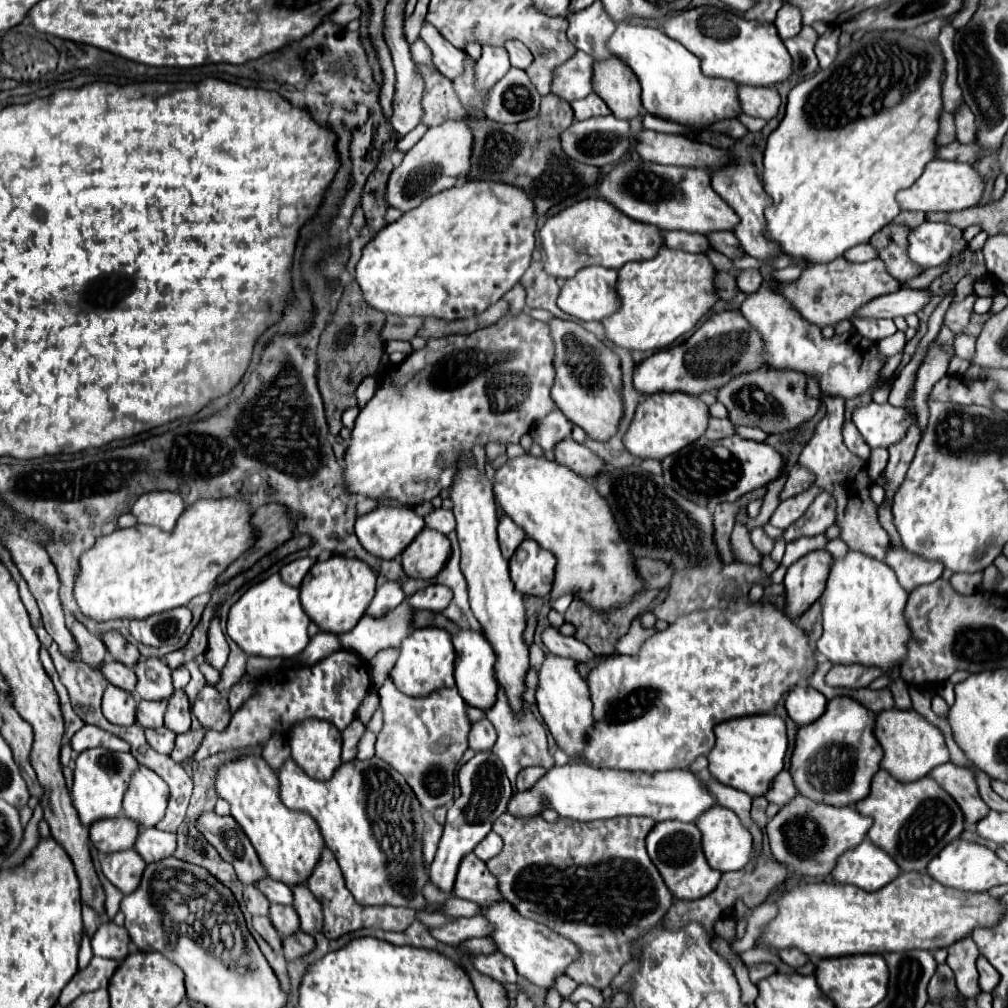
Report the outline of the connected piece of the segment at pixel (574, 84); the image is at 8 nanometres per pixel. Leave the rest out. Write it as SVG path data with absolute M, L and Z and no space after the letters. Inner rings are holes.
M577 51L571 59L559 65L557 71L553 71L551 93L569 103L593 93L593 59L585 55L585 51Z

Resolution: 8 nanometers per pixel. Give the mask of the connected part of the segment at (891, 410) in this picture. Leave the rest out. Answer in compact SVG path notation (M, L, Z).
M873 401L865 407L857 407L853 421L859 433L865 437L867 445L875 449L889 449L907 435L913 423L913 415L905 407L893 407L889 403L879 405Z

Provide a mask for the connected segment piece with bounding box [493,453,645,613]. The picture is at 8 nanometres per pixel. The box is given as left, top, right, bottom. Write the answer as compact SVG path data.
M525 453L509 459L495 473L493 493L505 515L509 515L527 537L557 557L555 579L549 591L551 603L571 593L595 613L609 613L629 605L643 591L645 585L635 569L635 557L623 541L607 501L589 479L579 477L555 461Z

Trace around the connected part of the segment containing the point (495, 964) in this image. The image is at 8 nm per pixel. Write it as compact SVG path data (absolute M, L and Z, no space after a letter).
M499 951L493 955L477 955L475 957L475 969L483 975L489 975L491 979L499 981L499 983L517 983L519 975L515 971L515 965L509 957L501 955Z

